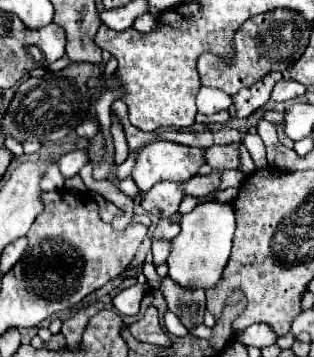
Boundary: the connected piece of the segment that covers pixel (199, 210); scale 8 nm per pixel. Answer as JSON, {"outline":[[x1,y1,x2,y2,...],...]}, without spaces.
{"outline":[[199,203,191,213,183,215,181,233,171,239,171,249,167,257,169,277,185,289,209,289,219,279,229,261,231,241,235,233,235,215,231,205,223,203]]}

